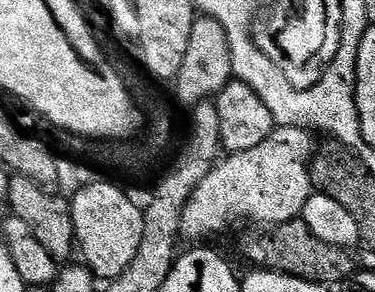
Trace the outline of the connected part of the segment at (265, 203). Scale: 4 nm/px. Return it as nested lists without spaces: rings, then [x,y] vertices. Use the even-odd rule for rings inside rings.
[[[278,126],[268,136],[268,140],[264,140],[264,144],[256,144],[256,148],[248,148],[248,152],[227,153],[200,181],[194,194],[184,204],[181,237],[191,238],[194,241],[191,243],[198,244],[201,238],[214,238],[232,229],[237,222],[259,222],[262,228],[273,228],[295,221],[303,213],[310,196],[315,193],[310,179],[310,164],[316,153],[314,138],[315,135],[309,130]]]

